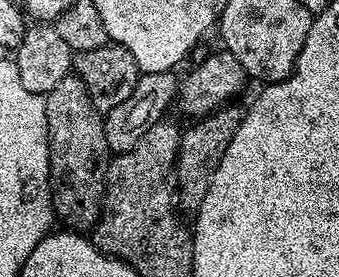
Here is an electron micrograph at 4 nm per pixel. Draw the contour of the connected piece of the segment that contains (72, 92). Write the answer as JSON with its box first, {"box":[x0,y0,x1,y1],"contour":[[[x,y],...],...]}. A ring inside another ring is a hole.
{"box":[44,74,111,234],"contour":[[[75,74],[67,75],[55,90],[44,93],[49,131],[49,189],[53,192],[53,211],[66,229],[82,234],[97,225],[101,202],[105,198],[105,175],[111,153],[105,137],[102,113],[91,102],[89,88]]]}

